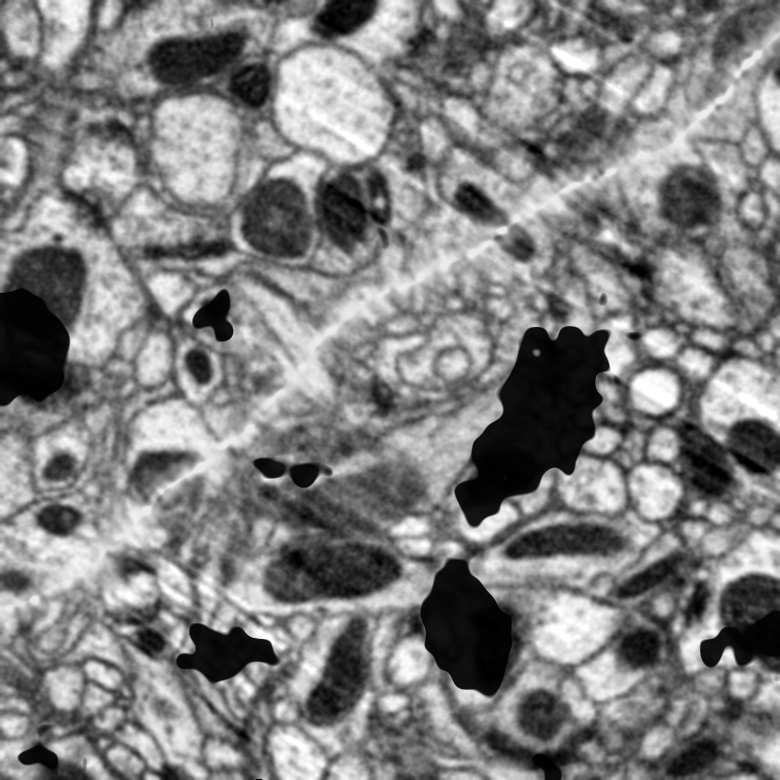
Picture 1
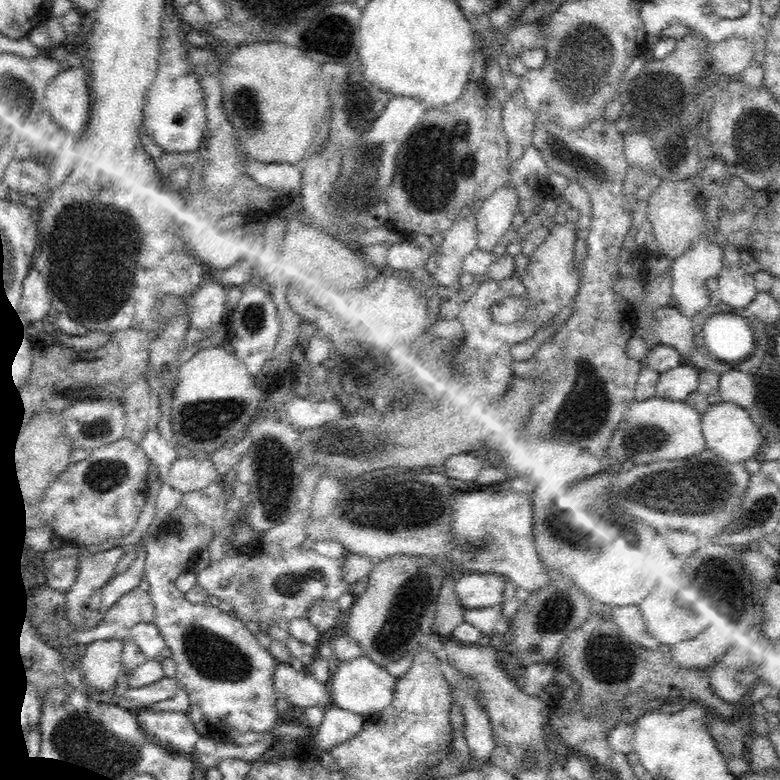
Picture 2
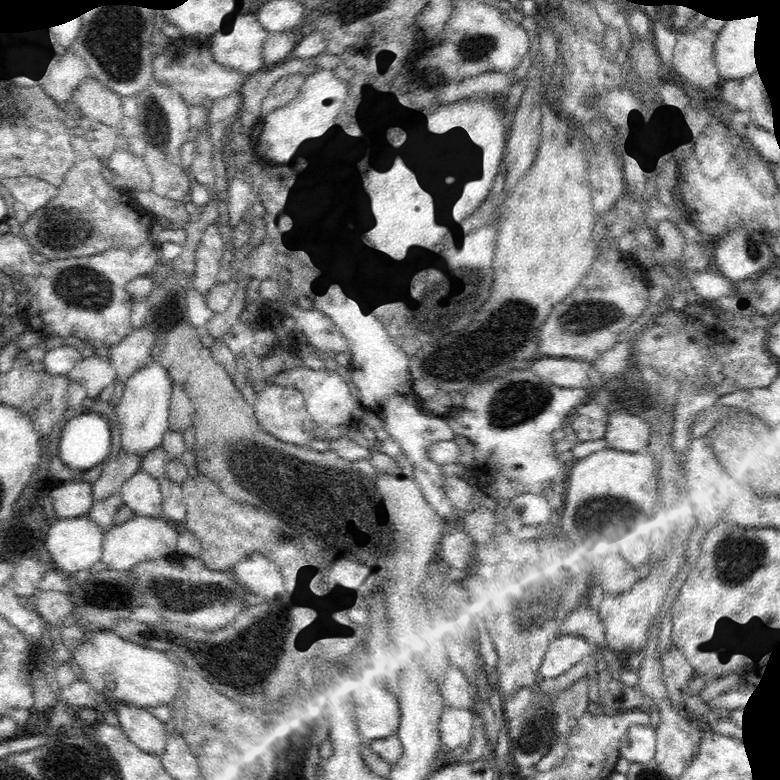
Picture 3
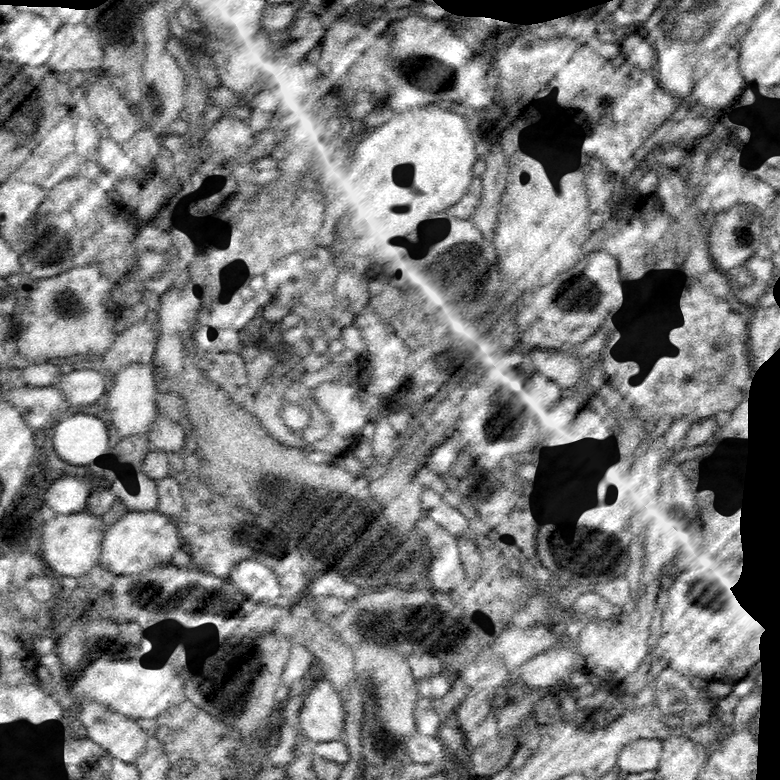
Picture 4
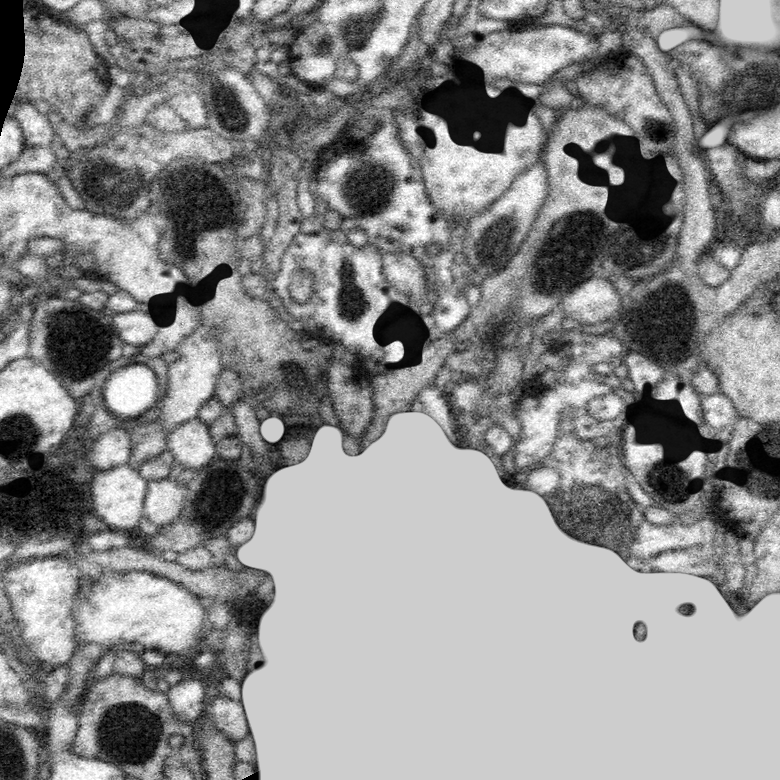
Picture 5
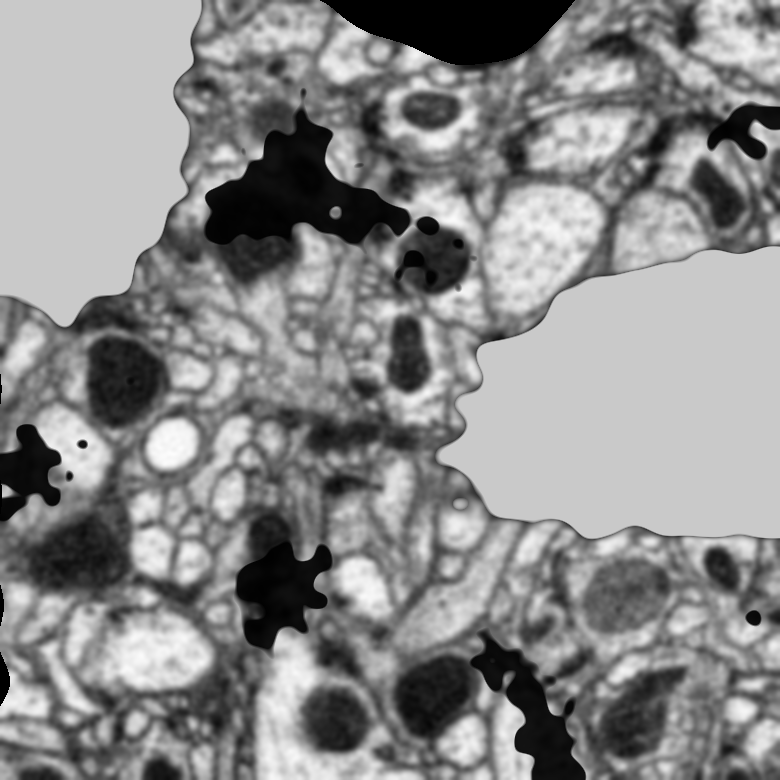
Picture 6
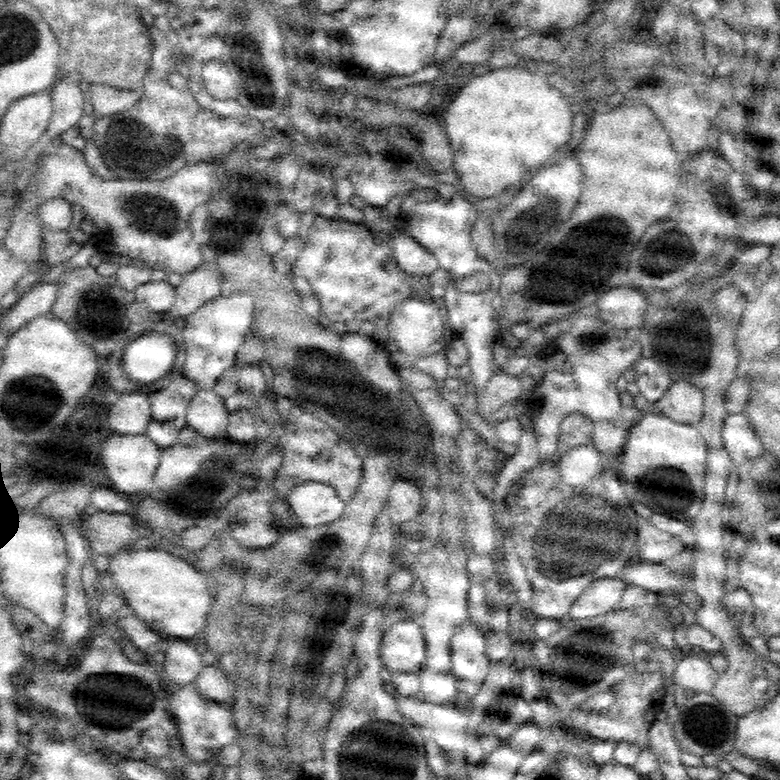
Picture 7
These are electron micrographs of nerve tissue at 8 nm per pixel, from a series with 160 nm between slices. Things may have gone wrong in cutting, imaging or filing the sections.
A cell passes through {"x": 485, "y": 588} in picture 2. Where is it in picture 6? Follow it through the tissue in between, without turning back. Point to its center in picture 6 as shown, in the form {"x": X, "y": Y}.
{"x": 465, "y": 743}

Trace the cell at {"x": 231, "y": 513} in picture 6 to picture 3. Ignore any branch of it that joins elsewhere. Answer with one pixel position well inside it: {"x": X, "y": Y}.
{"x": 143, "y": 494}

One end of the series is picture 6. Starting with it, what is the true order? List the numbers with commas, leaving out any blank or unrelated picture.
6, 5, 7, 3, 4, 1, 2

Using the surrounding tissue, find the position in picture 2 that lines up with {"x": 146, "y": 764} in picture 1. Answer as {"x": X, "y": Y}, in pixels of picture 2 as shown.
{"x": 194, "y": 721}

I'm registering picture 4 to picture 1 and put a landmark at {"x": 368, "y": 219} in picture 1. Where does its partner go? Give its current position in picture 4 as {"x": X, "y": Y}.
{"x": 381, "y": 279}

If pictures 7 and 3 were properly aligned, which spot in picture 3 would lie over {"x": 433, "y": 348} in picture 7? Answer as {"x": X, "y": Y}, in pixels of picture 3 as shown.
{"x": 351, "y": 420}

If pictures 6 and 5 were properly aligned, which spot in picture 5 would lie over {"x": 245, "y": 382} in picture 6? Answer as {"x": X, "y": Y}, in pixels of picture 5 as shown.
{"x": 190, "y": 339}

